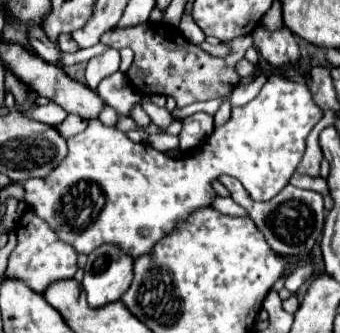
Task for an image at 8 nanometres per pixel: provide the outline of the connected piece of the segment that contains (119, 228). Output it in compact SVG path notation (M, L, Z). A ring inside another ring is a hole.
M274 73L268 77L256 99L242 107L232 107L228 123L214 127L214 133L200 149L176 159L156 151L150 143L130 141L126 133L106 127L98 119L88 119L88 127L68 139L68 155L56 169L52 169L52 173L48 173L48 177L24 181L24 199L30 207L34 207L36 215L56 229L58 237L72 245L78 253L88 255L102 243L114 243L136 259L148 253L162 235L170 233L176 223L184 221L194 209L208 207L216 195L210 183L220 175L240 180L254 201L270 201L278 195L282 187L288 185L304 155L306 135L322 119L322 115L322 109L312 101L306 85L288 81Z

